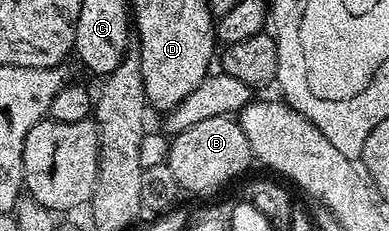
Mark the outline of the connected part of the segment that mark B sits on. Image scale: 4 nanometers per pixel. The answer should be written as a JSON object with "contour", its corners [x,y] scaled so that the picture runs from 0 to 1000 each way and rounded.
{"contour":[[[558,502],[504,528],[483,563],[455,576],[437,610],[434,719],[470,835],[501,831],[519,848],[550,831],[568,797],[602,779],[648,710],[638,597],[602,502]]]}

